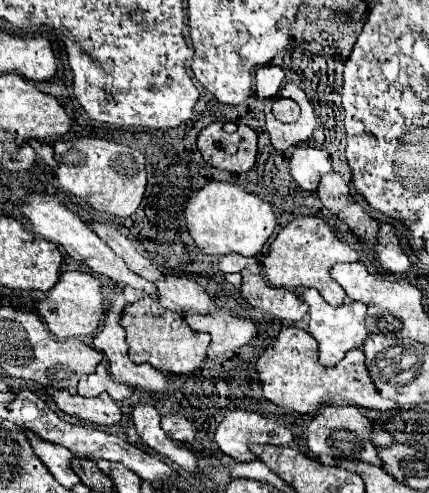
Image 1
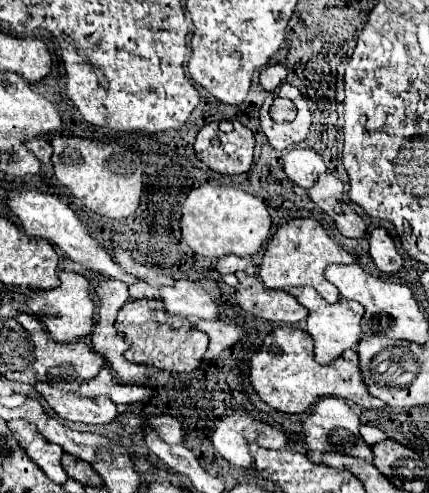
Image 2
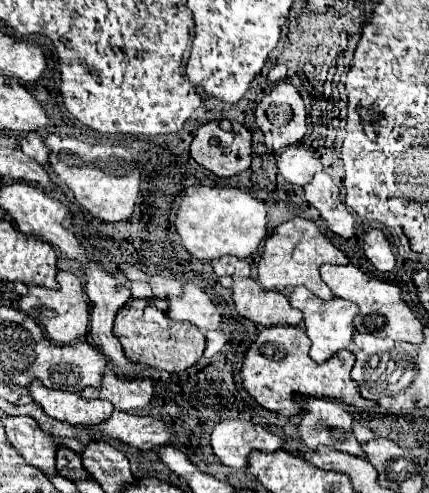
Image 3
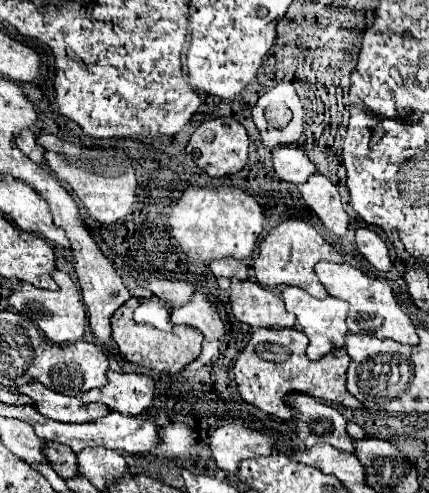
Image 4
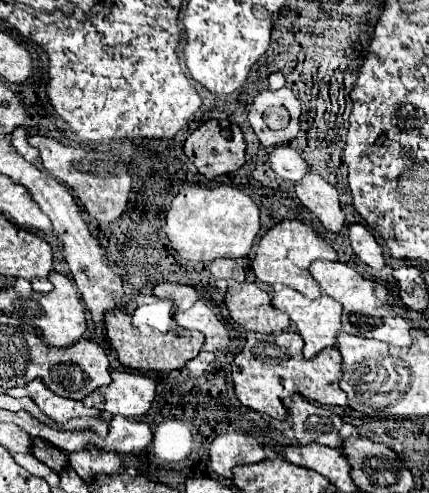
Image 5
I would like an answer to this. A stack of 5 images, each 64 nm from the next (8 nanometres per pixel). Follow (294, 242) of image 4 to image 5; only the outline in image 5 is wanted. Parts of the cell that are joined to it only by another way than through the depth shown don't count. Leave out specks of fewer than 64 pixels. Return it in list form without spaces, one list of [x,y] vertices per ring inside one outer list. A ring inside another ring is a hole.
[[[284,220],[272,226],[258,242],[258,252],[252,260],[252,270],[256,278],[268,286],[288,286],[302,292],[306,298],[320,298],[320,284],[316,284],[314,276],[308,270],[314,260],[338,260],[338,254],[310,226],[298,220]]]

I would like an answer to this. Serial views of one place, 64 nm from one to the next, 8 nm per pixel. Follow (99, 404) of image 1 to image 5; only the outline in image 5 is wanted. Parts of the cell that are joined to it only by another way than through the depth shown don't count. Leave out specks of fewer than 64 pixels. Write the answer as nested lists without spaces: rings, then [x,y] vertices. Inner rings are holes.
[[[40,378],[32,380],[30,384],[22,386],[22,388],[12,388],[6,390],[6,394],[14,396],[14,398],[22,398],[28,396],[32,398],[38,408],[56,424],[64,424],[72,418],[82,418],[82,416],[100,416],[102,410],[98,408],[86,408],[82,402],[78,400],[70,400],[70,398],[60,398],[56,396],[52,390],[48,390]]]

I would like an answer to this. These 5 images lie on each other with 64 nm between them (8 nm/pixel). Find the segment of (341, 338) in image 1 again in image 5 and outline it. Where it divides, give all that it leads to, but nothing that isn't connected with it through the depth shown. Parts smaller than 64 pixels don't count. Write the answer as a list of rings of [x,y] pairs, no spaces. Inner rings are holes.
[[[282,288],[282,290],[274,292],[272,304],[276,304],[276,308],[284,310],[290,316],[290,320],[296,324],[298,334],[304,338],[304,356],[306,358],[316,356],[318,352],[322,352],[328,346],[336,346],[336,336],[340,334],[340,328],[342,328],[342,322],[340,322],[342,304],[340,302],[336,302],[336,300],[328,298],[328,296],[310,300],[310,298],[302,296],[294,288]]]

